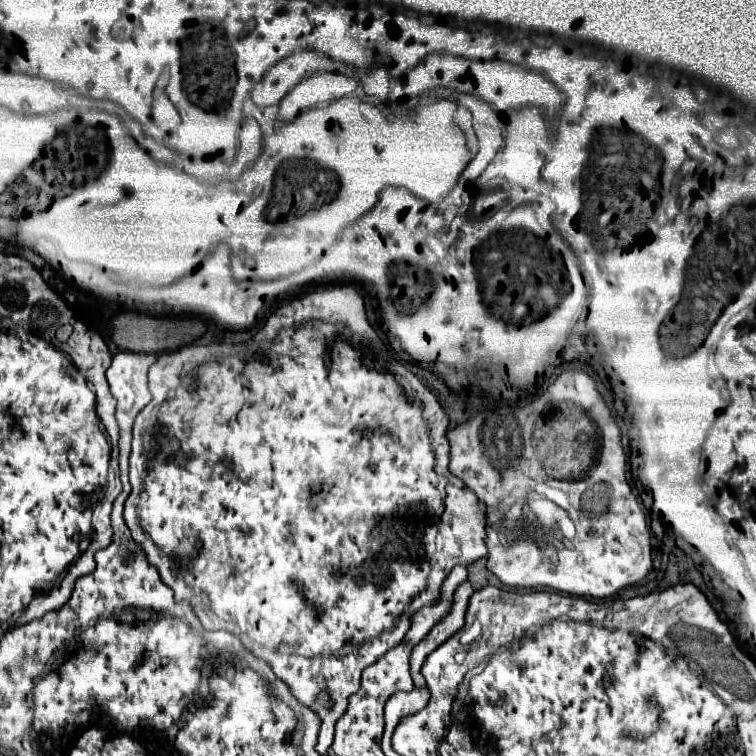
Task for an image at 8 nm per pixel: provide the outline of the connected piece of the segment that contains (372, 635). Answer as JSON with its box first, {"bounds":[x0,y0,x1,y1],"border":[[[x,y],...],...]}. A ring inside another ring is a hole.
{"bounds":[124,317,488,755],"border":[[[352,317],[352,325],[342,325],[342,327],[338,327],[338,325],[328,325],[328,321],[304,321],[302,325],[300,325],[300,323],[298,323],[298,325],[296,325],[296,323],[292,323],[292,325],[282,323],[280,327],[272,327],[272,325],[276,325],[276,323],[270,321],[268,325],[266,325],[258,335],[254,335],[248,343],[230,347],[232,353],[228,353],[226,349],[224,349],[224,353],[222,353],[222,351],[216,351],[216,347],[212,347],[212,351],[210,351],[210,345],[192,344],[176,351],[160,353],[157,356],[156,363],[151,365],[148,371],[148,387],[150,388],[150,391],[152,391],[152,401],[146,405],[146,409],[142,411],[142,415],[150,415],[150,405],[160,405],[166,397],[168,397],[168,399],[166,399],[164,405],[160,405],[160,409],[158,409],[158,413],[156,413],[156,417],[158,417],[158,433],[156,433],[154,449],[152,449],[152,453],[150,453],[150,457],[148,457],[148,461],[146,461],[146,473],[144,473],[144,479],[142,479],[142,495],[140,495],[140,505],[138,505],[138,517],[136,517],[136,509],[124,509],[124,519],[126,519],[126,523],[128,523],[130,531],[132,531],[132,537],[134,537],[134,539],[142,545],[142,549],[146,551],[148,561],[160,571],[162,581],[174,591],[174,597],[176,597],[178,601],[182,601],[182,599],[190,601],[192,609],[204,609],[204,613],[208,613],[208,617],[212,617],[212,621],[216,621],[216,625],[206,627],[206,629],[224,629],[224,627],[226,627],[230,633],[236,633],[236,635],[240,637],[240,641],[244,643],[246,649],[250,649],[254,655],[262,657],[264,661],[268,661],[268,663],[272,665],[274,675],[276,675],[278,679],[282,679],[284,683],[290,685],[294,697],[296,697],[300,703],[308,705],[310,709],[314,709],[314,711],[320,715],[320,719],[322,719],[322,727],[320,727],[320,735],[318,735],[318,745],[316,745],[316,749],[318,749],[320,755],[326,755],[326,751],[328,751],[328,747],[332,745],[332,739],[334,739],[334,725],[336,725],[336,721],[344,715],[344,711],[346,711],[346,707],[348,707],[348,697],[350,697],[354,691],[358,691],[358,687],[360,687],[360,675],[362,675],[362,669],[366,669],[368,665],[372,665],[372,657],[368,657],[368,653],[364,653],[364,649],[360,649],[360,645],[364,645],[364,641],[376,641],[376,637],[380,637],[380,633],[406,633],[408,629],[396,629],[396,617],[406,615],[406,613],[410,611],[410,603],[414,603],[414,605],[416,605],[418,601],[420,601],[420,605],[432,605],[432,603],[436,603],[436,599],[438,599],[438,589],[440,589],[442,581],[446,579],[446,575],[450,573],[450,569],[452,569],[454,565],[470,565],[470,563],[474,563],[476,559],[480,559],[482,555],[488,553],[488,551],[486,551],[486,543],[484,543],[484,539],[486,539],[486,515],[484,515],[484,507],[480,505],[480,501],[476,499],[476,495],[474,495],[474,493],[472,493],[472,491],[470,491],[458,477],[450,475],[450,471],[448,471],[450,451],[448,451],[448,439],[446,438],[446,435],[450,422],[449,418],[444,415],[444,409],[437,397],[415,375],[412,375],[410,371],[406,371],[400,363],[396,363],[396,359],[386,351],[384,343],[376,337],[376,333],[372,331],[372,327],[370,327],[368,321],[356,321],[356,317]],[[420,413],[422,413],[424,417],[428,417],[428,421],[430,421],[430,429],[432,429],[432,437],[430,437],[428,423],[422,419]],[[422,557],[428,561],[428,565],[420,565],[420,559],[422,559]],[[304,657],[324,657],[324,661],[304,661]]]}

